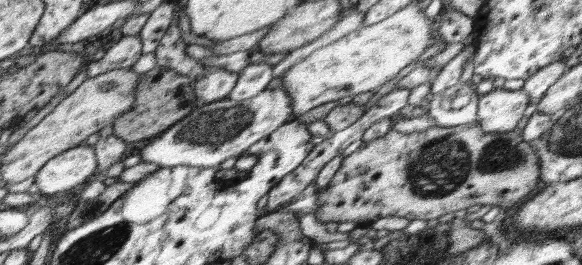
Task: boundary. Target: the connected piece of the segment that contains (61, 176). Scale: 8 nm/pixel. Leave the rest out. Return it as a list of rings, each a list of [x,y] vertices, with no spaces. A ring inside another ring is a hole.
[[[82,144],[46,162],[35,177],[34,187],[43,195],[53,195],[86,183],[94,171],[95,150],[88,144]]]

